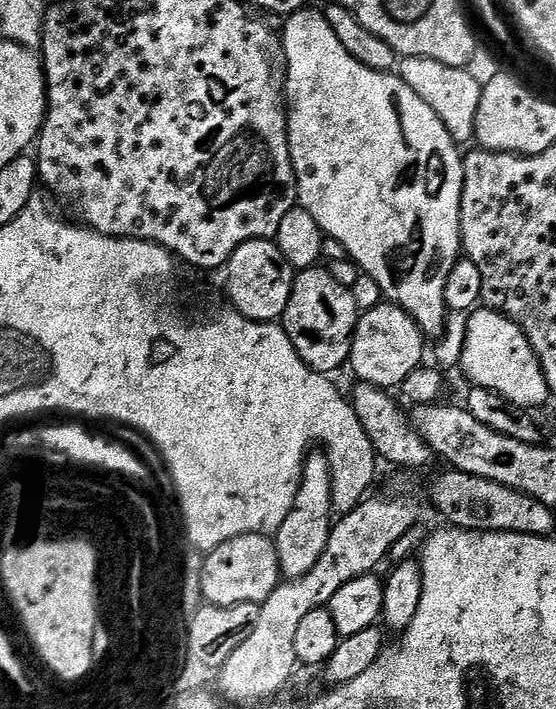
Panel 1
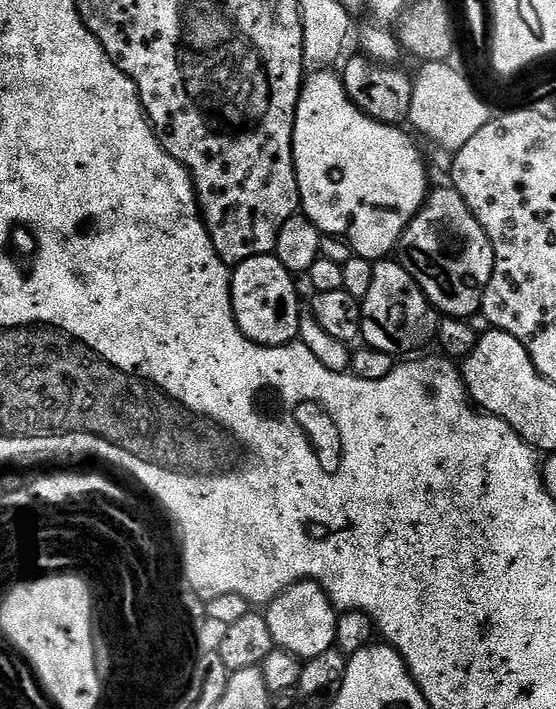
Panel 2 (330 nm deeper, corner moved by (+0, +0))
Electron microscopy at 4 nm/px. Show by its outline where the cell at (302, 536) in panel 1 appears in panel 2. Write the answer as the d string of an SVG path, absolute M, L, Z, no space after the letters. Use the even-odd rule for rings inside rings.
M300 580L297 584L292 584L286 590L282 590L282 594L278 594L267 604L263 615L266 618L266 626L270 626L270 638L274 638L276 647L294 654L302 662L318 658L318 654L326 654L326 650L336 647L338 609L330 597L324 593L322 586L315 584L313 580Z

